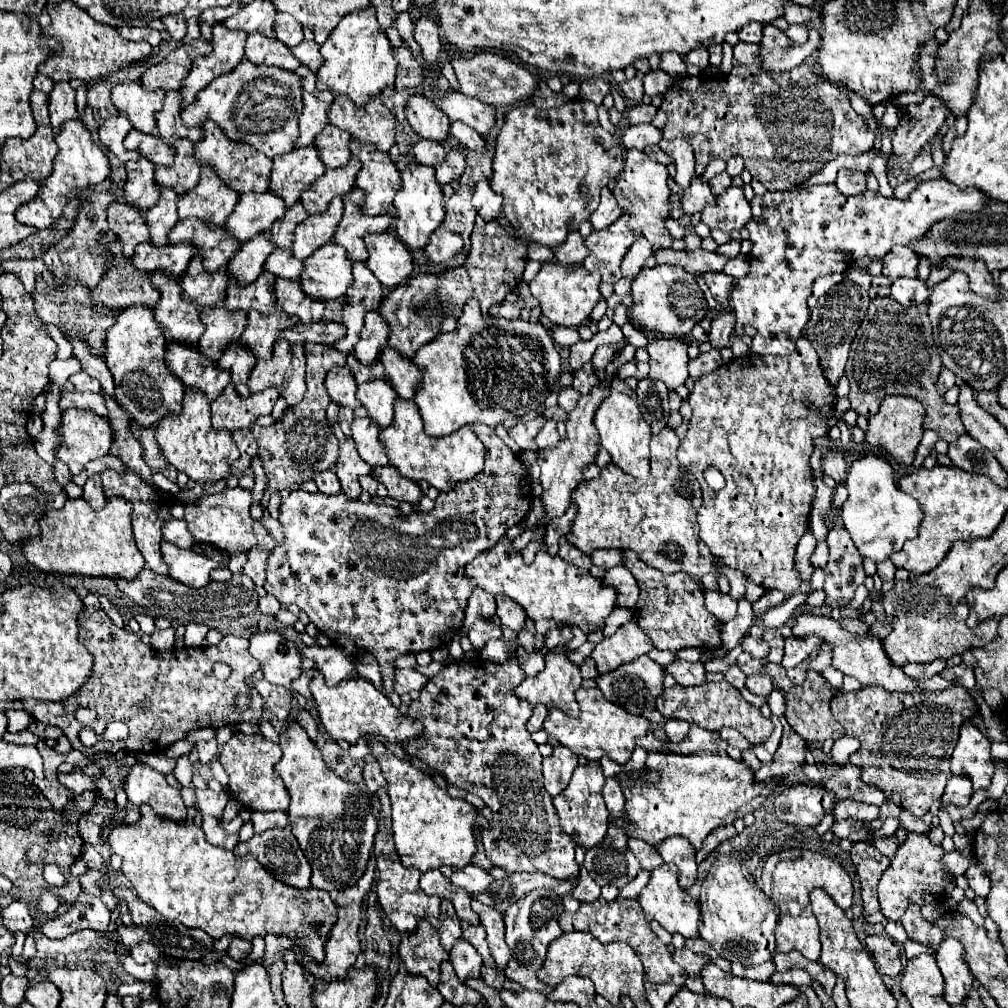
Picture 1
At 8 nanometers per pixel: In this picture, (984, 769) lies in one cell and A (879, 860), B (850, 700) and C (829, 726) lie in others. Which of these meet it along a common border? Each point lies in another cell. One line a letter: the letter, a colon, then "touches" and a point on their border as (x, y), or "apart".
A: apart
B: touches (955, 746)
C: apart

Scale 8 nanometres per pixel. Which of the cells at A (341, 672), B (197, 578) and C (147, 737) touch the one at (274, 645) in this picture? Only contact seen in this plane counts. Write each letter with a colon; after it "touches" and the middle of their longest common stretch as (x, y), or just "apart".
A: touches (300, 652)
B: apart
C: touches (251, 654)

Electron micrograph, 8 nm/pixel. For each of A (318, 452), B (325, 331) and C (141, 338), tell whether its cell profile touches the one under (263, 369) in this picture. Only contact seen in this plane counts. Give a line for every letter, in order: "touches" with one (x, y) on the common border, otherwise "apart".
A: touches (304, 377)
B: touches (288, 341)
C: apart

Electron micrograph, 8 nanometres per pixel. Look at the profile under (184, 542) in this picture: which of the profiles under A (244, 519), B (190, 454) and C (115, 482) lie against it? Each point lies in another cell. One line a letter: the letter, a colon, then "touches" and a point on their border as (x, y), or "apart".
A: touches (188, 530)
B: apart
C: touches (161, 527)

